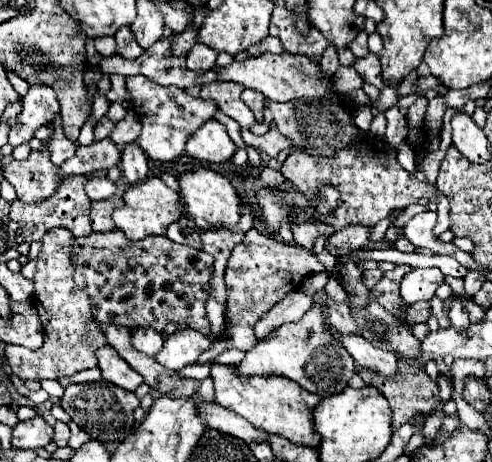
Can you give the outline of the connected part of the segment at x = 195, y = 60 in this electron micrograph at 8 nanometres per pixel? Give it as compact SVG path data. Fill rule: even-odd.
M196 44L190 54L186 56L186 66L194 72L202 72L202 70L208 70L212 68L216 62L216 52L210 48L210 46L204 46L204 44Z

